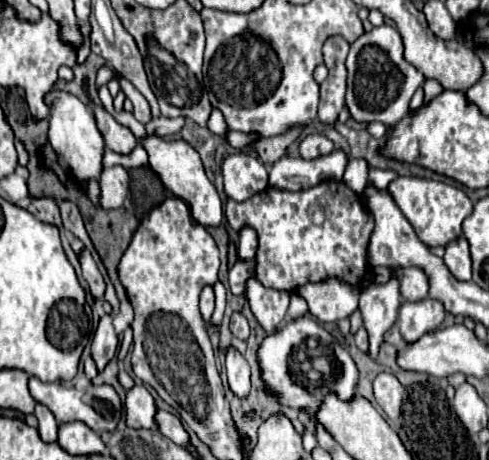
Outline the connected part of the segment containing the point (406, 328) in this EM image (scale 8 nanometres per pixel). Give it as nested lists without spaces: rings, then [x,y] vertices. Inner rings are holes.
[[[424,299],[418,303],[404,301],[398,315],[398,329],[406,343],[416,343],[422,335],[436,331],[444,321],[444,307],[440,301]]]

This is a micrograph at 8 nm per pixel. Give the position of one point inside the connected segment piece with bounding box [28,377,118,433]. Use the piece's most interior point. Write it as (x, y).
(67, 404)

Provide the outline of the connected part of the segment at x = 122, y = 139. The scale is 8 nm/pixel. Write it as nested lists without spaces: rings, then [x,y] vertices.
[[[90,103],[90,109],[96,117],[98,129],[102,131],[102,137],[104,137],[104,143],[108,149],[112,149],[116,153],[130,153],[136,147],[136,139],[134,139],[132,131],[128,127],[122,127],[102,105]]]

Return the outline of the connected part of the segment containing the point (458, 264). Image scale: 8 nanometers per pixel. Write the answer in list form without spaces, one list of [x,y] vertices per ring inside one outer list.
[[[464,237],[452,241],[446,247],[446,255],[444,255],[444,263],[450,269],[450,273],[458,279],[458,281],[470,281],[472,279],[472,261],[470,261],[470,251],[468,251],[468,243]]]

